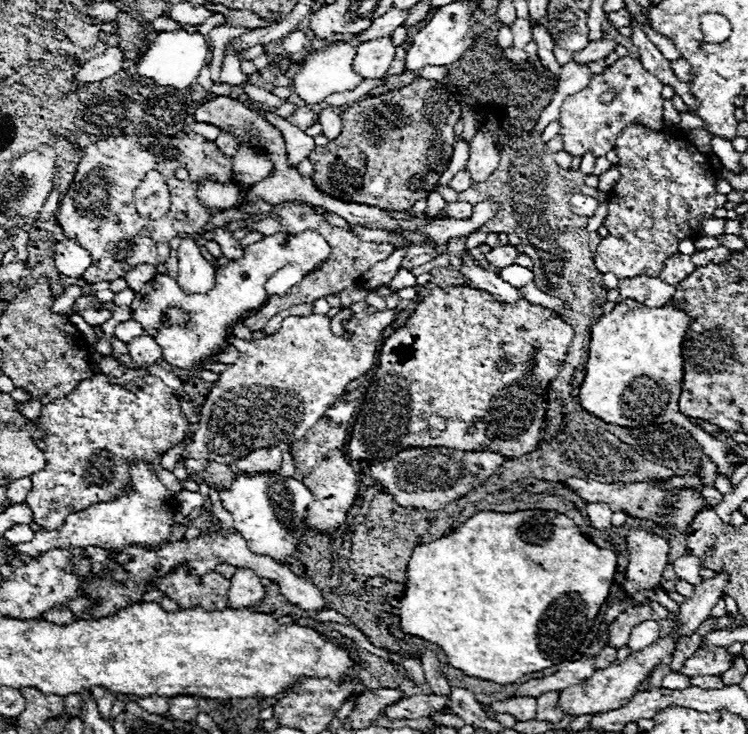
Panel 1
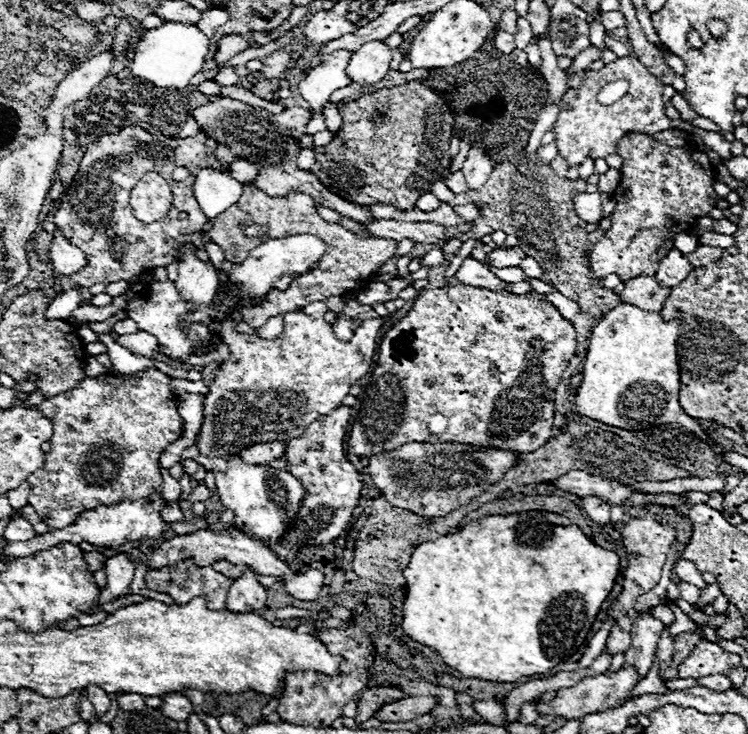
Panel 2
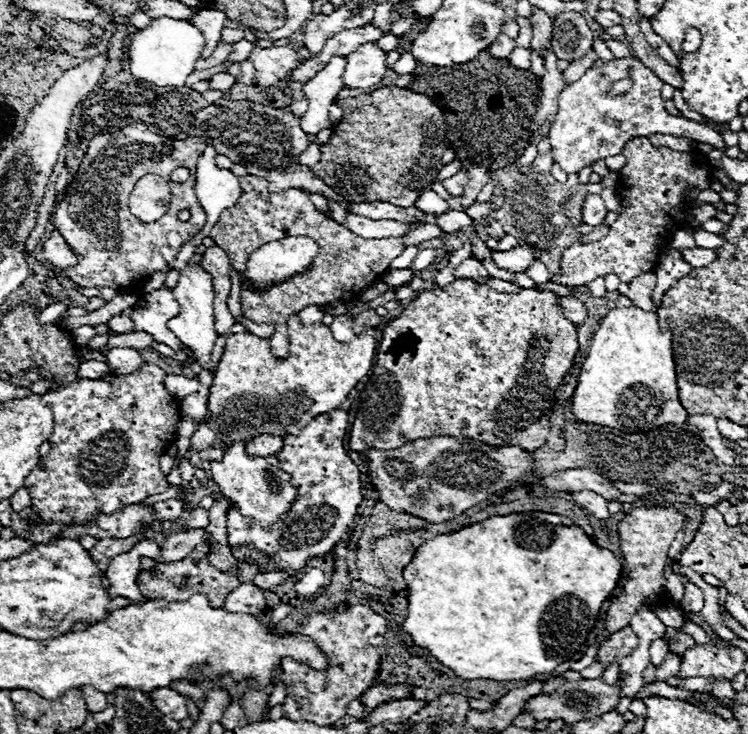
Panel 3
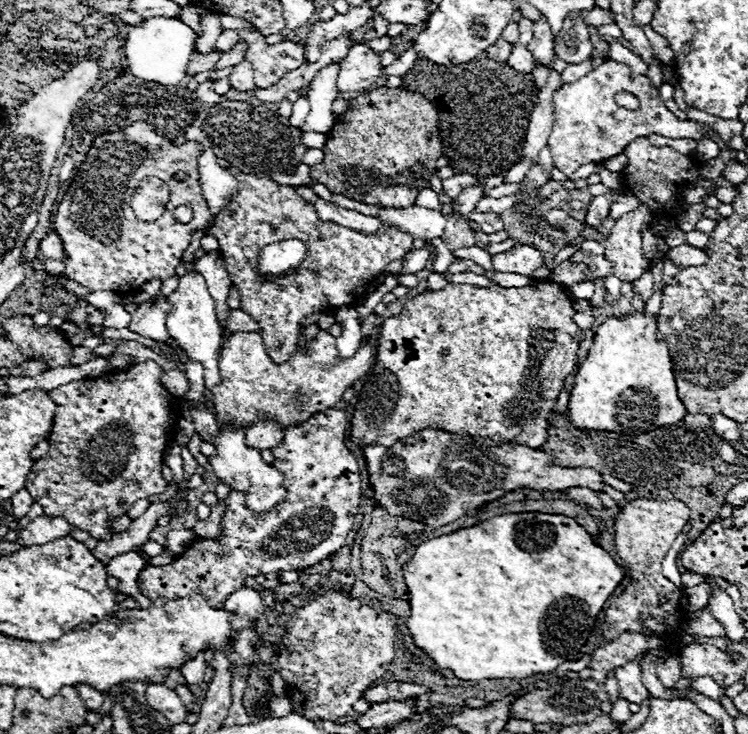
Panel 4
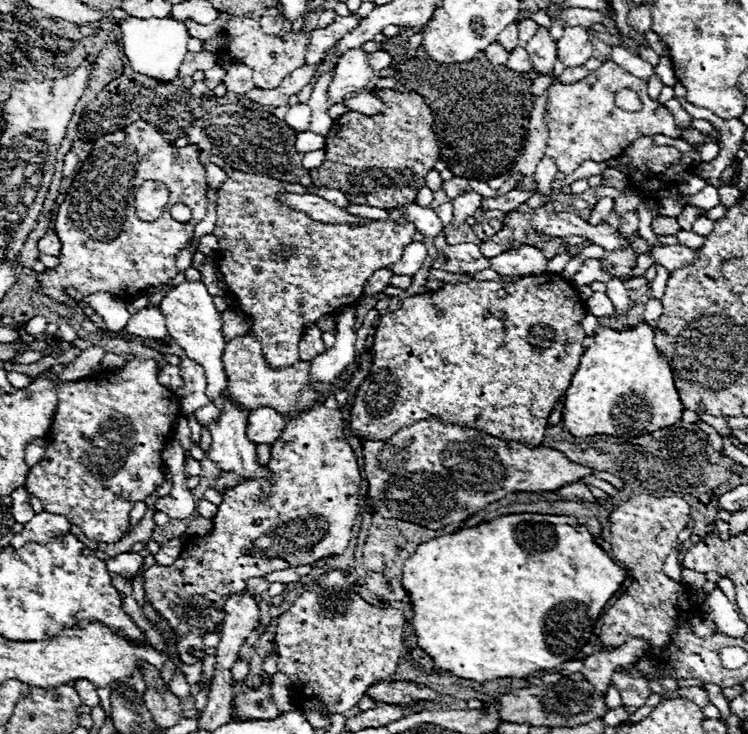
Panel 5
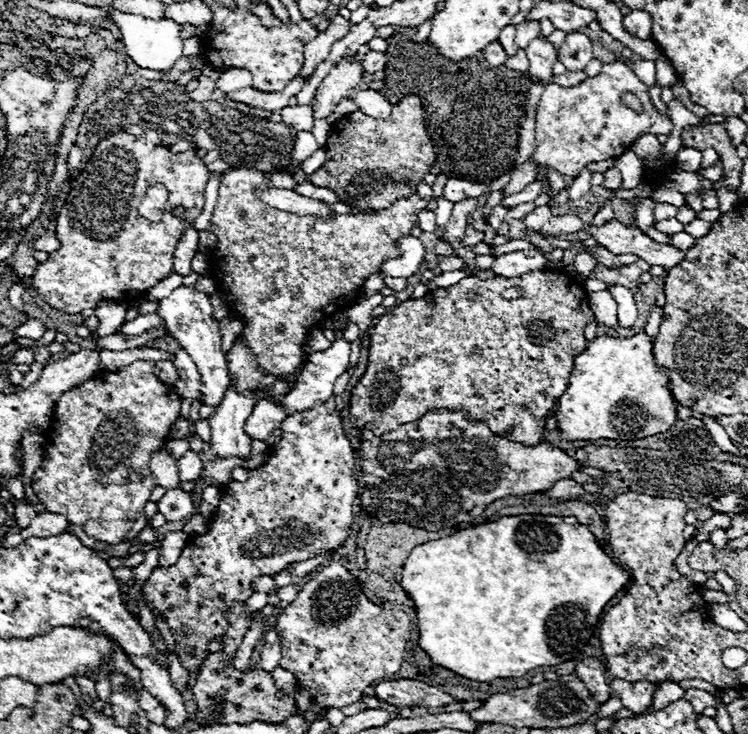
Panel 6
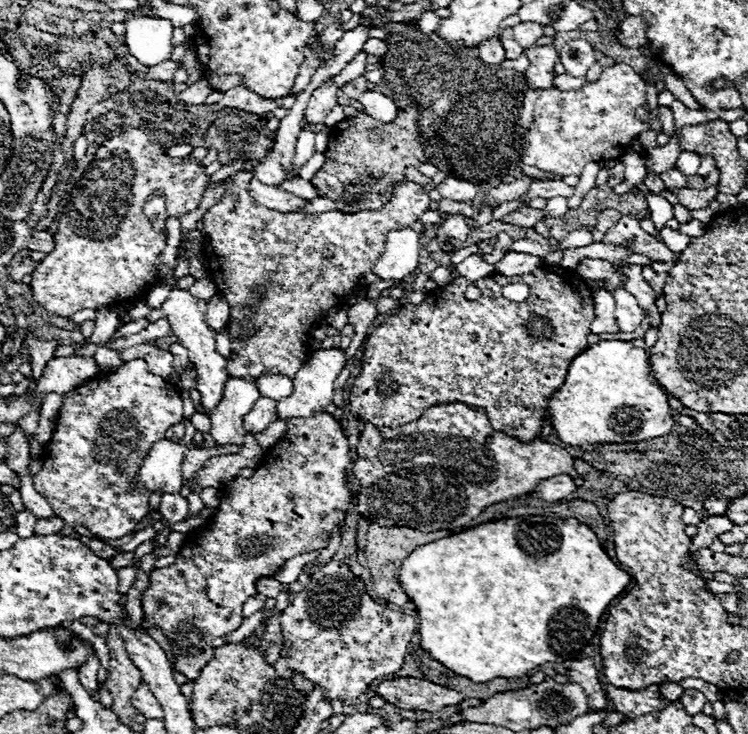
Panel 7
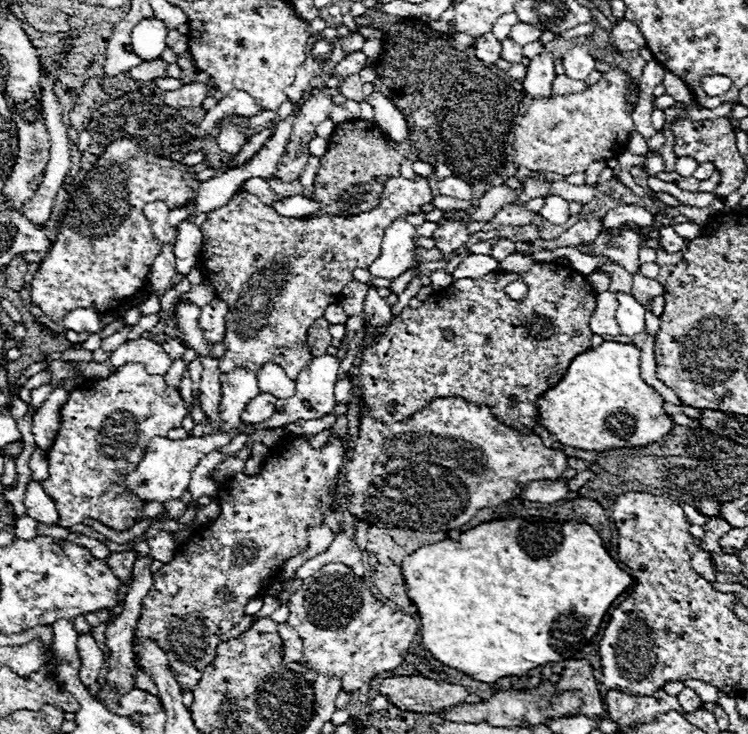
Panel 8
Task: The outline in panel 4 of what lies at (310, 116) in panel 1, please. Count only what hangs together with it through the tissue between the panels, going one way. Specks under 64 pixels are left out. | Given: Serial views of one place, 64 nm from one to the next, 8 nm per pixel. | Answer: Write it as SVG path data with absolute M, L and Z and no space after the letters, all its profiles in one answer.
M224 100L210 106L192 126L186 128L186 140L198 140L204 148L212 148L218 158L230 162L230 166L240 168L246 174L266 174L278 186L310 186L316 180L310 176L310 168L302 164L306 146L300 144L302 130L294 128L288 118L266 106L252 106L248 102Z

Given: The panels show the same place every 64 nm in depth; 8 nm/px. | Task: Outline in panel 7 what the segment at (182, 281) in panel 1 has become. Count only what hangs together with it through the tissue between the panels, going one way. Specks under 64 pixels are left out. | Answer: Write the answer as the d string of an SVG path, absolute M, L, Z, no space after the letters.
M176 288L170 292L170 298L166 302L162 302L162 306L150 314L150 320L156 322L158 318L164 318L164 316L168 318L172 334L188 350L190 360L198 372L198 392L202 394L202 408L206 408L210 412L222 400L226 378L230 378L230 376L226 374L226 358L216 352L216 330L212 330L204 322L206 312L208 312L208 304L204 300L194 298L188 290Z

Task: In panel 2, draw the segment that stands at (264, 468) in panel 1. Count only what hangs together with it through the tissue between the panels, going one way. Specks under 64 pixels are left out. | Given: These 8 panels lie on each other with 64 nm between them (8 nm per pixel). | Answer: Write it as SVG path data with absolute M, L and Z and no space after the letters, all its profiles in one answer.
M266 442L242 450L240 456L244 464L270 464L272 460L280 460L282 454L284 454L284 442Z

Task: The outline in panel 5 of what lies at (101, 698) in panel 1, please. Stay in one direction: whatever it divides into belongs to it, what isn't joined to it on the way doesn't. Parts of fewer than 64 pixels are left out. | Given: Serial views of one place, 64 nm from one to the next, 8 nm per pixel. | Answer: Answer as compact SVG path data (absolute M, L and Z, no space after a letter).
M78 680L78 682L74 682L72 686L78 690L78 694L80 694L80 698L82 698L82 702L84 702L86 706L94 708L94 706L100 704L100 696L98 696L96 688L94 688L90 682L86 682L86 680Z

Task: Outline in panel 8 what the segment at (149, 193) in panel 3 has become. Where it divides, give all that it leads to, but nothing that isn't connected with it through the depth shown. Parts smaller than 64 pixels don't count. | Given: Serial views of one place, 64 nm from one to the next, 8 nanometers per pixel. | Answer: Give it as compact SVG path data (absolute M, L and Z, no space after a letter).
M154 200L154 202L146 204L146 206L144 206L144 214L146 214L146 218L150 220L152 234L154 234L160 242L164 242L164 246L168 246L168 244L176 238L176 234L174 234L174 230L172 230L170 224L168 224L168 206L166 206L166 202Z

